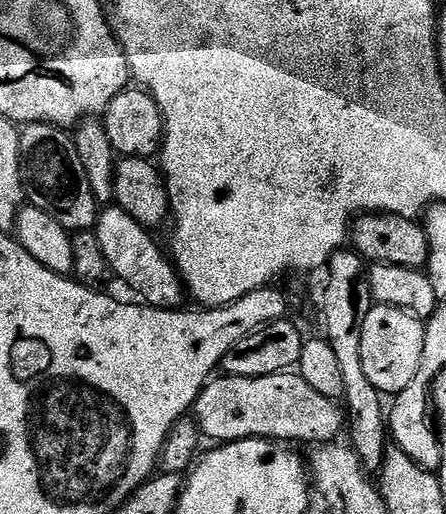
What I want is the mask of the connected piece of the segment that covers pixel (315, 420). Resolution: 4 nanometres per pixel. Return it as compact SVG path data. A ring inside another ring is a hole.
M281 371L278 375L263 377L222 374L221 379L217 378L210 378L206 383L192 410L202 436L206 440L214 439L214 444L244 439L271 439L288 441L290 444L324 445L340 440L346 430L347 415L342 404L311 389L300 373Z

